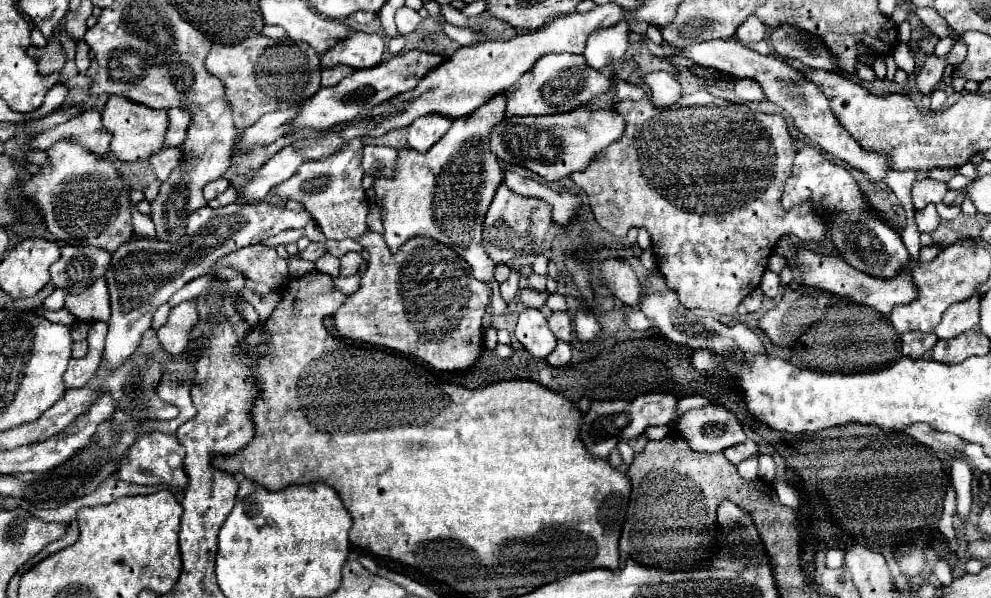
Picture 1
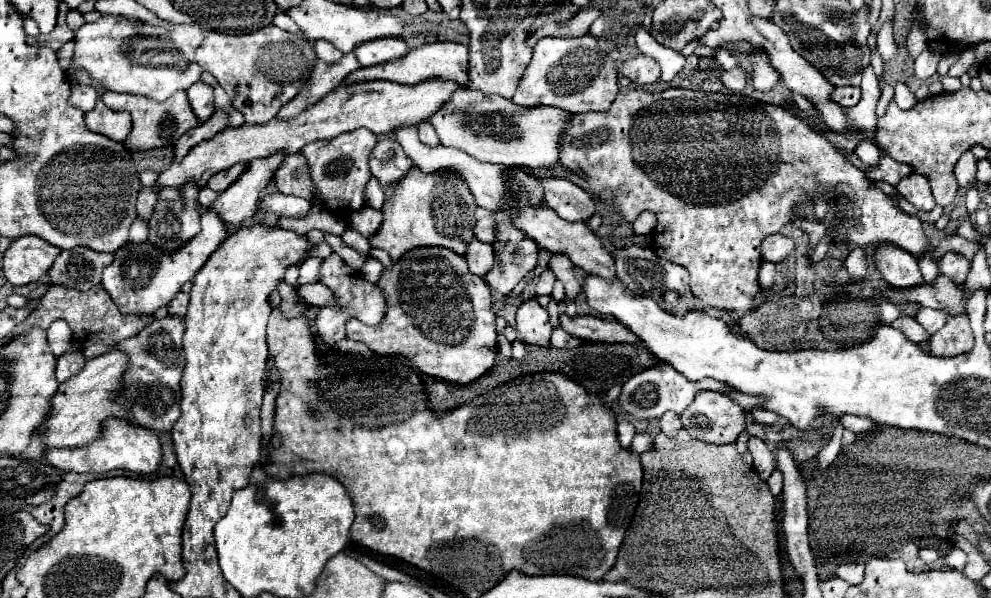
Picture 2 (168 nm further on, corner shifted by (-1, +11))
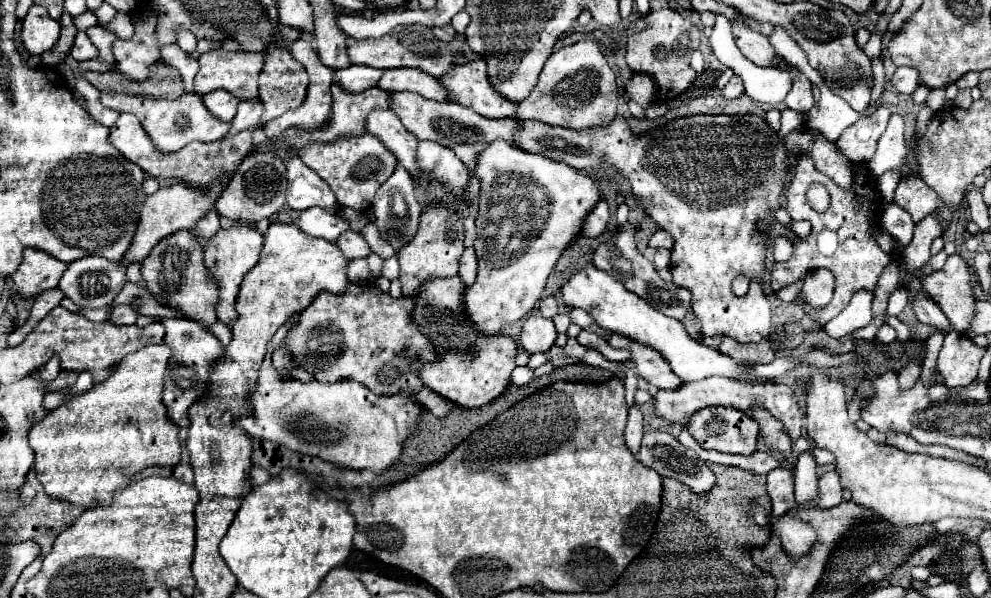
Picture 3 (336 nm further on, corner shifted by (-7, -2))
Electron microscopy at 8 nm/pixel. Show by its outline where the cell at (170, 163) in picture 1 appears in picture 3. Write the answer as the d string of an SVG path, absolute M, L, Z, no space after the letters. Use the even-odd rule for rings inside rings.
M243 101L243 103L239 103L237 115L231 121L231 129L229 129L227 137L233 137L235 133L241 133L241 131L247 131L247 129L259 125L261 113L263 113L261 101Z

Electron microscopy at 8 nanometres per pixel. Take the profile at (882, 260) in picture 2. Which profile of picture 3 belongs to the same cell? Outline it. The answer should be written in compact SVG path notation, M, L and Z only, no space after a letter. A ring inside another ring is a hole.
M915 293L913 301L911 301L911 307L915 311L915 317L921 321L921 323L927 323L935 329L941 329L941 331L949 331L951 325L947 321L947 317L943 315L943 311L939 309L939 305L927 295L927 293Z

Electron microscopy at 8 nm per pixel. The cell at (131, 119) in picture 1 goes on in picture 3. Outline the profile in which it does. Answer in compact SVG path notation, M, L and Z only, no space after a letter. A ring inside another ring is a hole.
M101 93L101 103L119 113L135 115L141 121L141 125L143 125L145 133L149 135L149 139L153 141L153 145L157 149L161 149L163 153L179 151L193 141L203 141L203 143L219 141L225 137L227 129L231 127L229 123L223 123L223 121L211 117L211 113L205 109L201 97L191 95L191 93L183 93L179 99L173 99L173 101L143 99L143 97L125 95L125 93Z

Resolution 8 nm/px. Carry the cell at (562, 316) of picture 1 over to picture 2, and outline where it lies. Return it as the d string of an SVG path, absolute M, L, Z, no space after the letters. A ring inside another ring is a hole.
M567 314L561 315L561 328L581 340L587 342L627 342L627 344L637 344L637 336L631 334L623 324L617 320L603 320L595 316L577 316L569 318Z

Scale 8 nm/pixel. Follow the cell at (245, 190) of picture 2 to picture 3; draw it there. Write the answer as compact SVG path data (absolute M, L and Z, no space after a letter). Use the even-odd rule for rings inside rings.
M237 221L237 225L229 229L219 229L205 247L205 261L211 269L213 277L219 281L219 301L217 302L217 319L223 323L231 323L235 319L235 297L245 273L257 263L259 251L263 245L263 235L257 231L257 225L251 221Z

